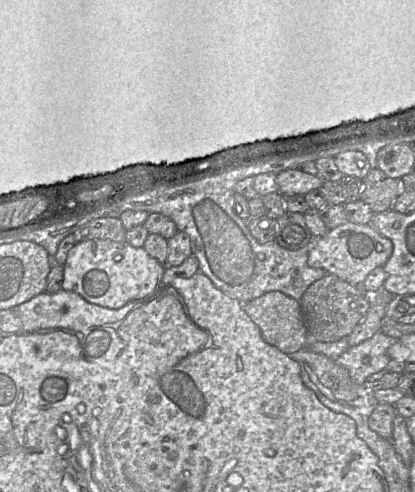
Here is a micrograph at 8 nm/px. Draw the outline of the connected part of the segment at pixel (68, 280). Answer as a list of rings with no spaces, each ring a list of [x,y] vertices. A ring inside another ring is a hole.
[[[92,239],[78,242],[68,253],[64,264],[63,290],[79,294],[89,303],[109,308],[120,309],[133,301],[141,301],[152,295],[162,284],[166,264],[161,264],[145,251],[135,248],[126,241]]]

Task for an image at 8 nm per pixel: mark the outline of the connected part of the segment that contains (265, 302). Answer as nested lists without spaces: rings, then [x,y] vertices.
[[[271,291],[243,304],[249,318],[259,327],[262,338],[268,344],[290,355],[308,347],[308,333],[303,320],[299,301],[279,291]]]

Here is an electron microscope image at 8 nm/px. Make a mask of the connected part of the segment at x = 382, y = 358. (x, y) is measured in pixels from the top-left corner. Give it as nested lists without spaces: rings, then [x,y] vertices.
[[[378,331],[371,338],[350,347],[335,362],[348,370],[356,384],[363,385],[371,375],[386,367],[390,360],[388,349],[396,340]]]

